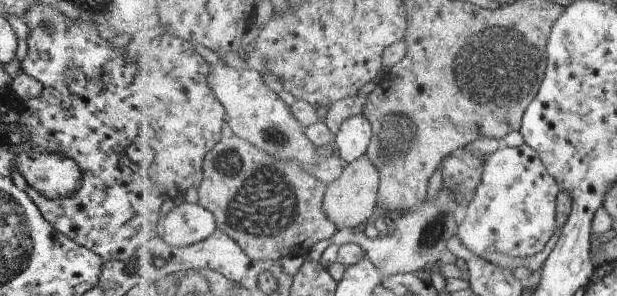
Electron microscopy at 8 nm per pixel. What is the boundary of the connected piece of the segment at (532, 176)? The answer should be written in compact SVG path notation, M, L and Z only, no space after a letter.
M530 145L507 147L490 155L483 181L459 224L458 237L478 256L502 253L530 257L544 251L556 229L556 195L560 183Z

